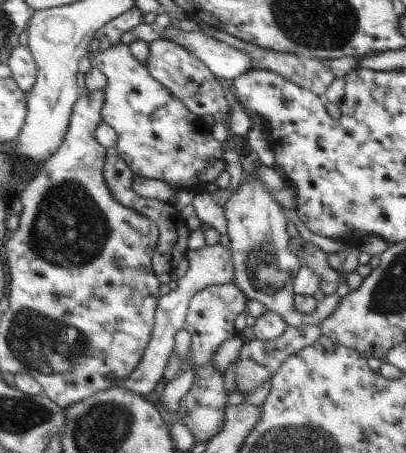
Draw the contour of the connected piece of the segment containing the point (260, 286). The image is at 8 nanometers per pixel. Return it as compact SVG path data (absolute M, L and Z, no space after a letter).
M253 166L250 169L253 178L240 184L224 205L235 267L233 283L248 296L249 300L261 301L270 310L281 315L290 327L316 326L338 307L341 297L337 292L325 295L315 314L305 314L297 309L295 278L303 265L291 248L291 238L288 235L288 221L291 217L283 211L273 193L264 186L260 175L255 173L255 168Z

